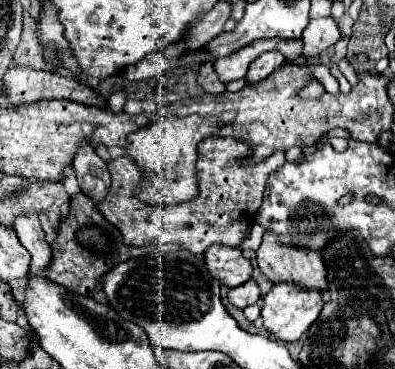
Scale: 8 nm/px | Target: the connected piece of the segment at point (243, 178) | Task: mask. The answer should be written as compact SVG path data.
M205 138L199 144L199 158L197 158L197 180L199 180L199 194L193 200L171 204L171 206L151 206L137 200L137 188L145 174L137 168L135 160L129 156L119 156L111 160L111 188L107 198L97 202L99 212L121 230L125 244L131 246L157 246L157 244L179 244L181 248L201 256L211 244L225 244L233 248L241 248L241 242L247 230L253 224L253 218L261 206L263 188L267 176L285 164L283 152L273 152L267 160L255 166L237 164L235 158L247 154L247 146L233 138Z

